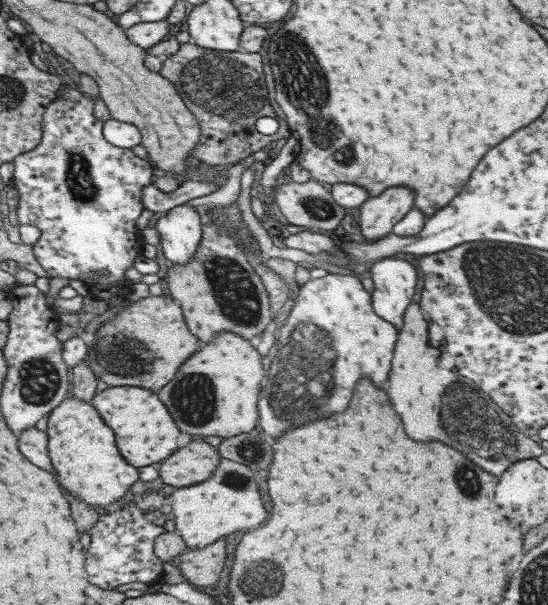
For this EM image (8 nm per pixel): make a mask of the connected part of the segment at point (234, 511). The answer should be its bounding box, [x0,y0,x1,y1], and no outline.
[167,457,268,549]

